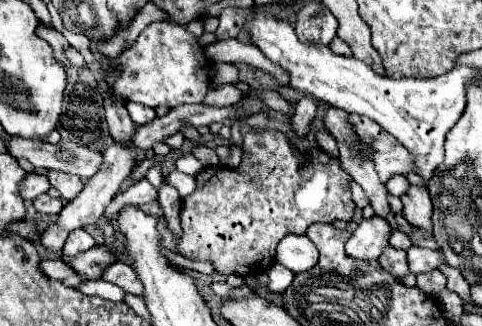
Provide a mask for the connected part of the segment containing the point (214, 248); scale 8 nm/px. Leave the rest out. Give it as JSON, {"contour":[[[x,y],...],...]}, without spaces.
{"contour":[[[252,130],[244,136],[244,154],[248,154],[240,168],[238,168],[238,174],[236,170],[232,168],[220,168],[220,166],[210,166],[210,168],[204,168],[198,176],[196,176],[196,192],[192,196],[186,196],[184,202],[182,202],[182,212],[180,212],[180,220],[182,220],[182,240],[178,244],[178,250],[182,256],[186,258],[192,258],[192,260],[210,260],[214,264],[214,268],[220,272],[220,274],[238,274],[238,276],[258,276],[258,274],[264,274],[272,264],[274,264],[274,258],[276,258],[276,246],[278,242],[288,236],[288,234],[306,234],[306,228],[314,222],[334,222],[334,220],[346,220],[350,222],[352,216],[354,216],[354,200],[352,200],[352,192],[350,192],[350,176],[342,170],[340,166],[340,158],[332,158],[328,156],[322,148],[312,148],[312,150],[306,150],[306,152],[300,152],[298,148],[294,148],[288,140],[288,136],[280,130]]]}

